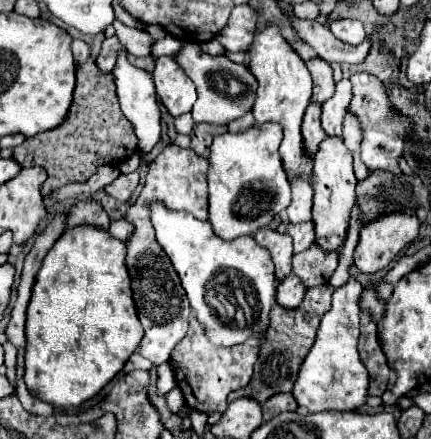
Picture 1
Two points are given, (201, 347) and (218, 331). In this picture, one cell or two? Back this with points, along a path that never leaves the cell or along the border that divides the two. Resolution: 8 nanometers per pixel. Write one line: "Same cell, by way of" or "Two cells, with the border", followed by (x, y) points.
Two cells, with the border (193, 316), (203, 325), (207, 338), (210, 338), (210, 341), (217, 346), (236, 346), (246, 342), (248, 339), (260, 335), (263, 336)

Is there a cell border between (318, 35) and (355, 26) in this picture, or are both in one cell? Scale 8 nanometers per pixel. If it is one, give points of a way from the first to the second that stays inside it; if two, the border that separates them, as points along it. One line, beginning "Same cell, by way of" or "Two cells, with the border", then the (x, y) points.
Two cells, with the border (328, 25), (328, 27), (331, 29), (331, 32), (333, 32), (333, 34), (339, 40), (342, 40), (347, 44), (359, 45), (362, 44), (368, 37)

